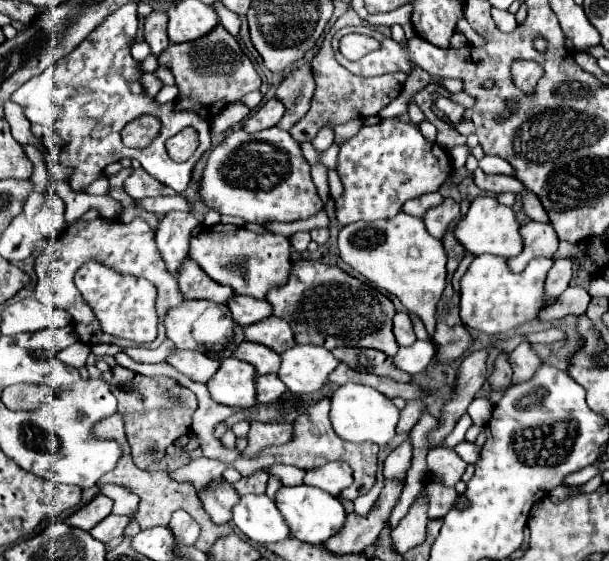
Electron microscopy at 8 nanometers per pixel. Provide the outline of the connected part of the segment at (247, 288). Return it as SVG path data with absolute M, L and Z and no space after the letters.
M217 223L203 227L191 239L191 259L217 283L227 285L235 295L249 295L255 299L265 299L271 287L287 281L291 269L291 249L289 239L283 235L257 235L245 227Z

